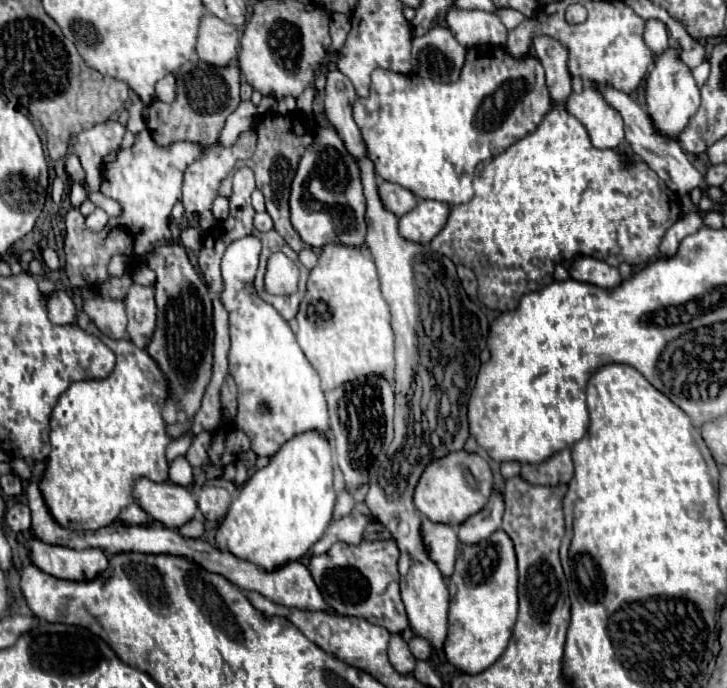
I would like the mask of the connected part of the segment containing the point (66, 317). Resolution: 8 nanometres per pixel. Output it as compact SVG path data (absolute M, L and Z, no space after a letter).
M53 292L47 298L47 316L53 324L73 324L75 314L75 304L65 292Z

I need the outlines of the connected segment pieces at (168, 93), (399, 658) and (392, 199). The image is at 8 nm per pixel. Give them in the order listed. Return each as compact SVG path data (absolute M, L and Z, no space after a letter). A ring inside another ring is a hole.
M167 74L165 78L161 78L157 84L155 84L155 92L157 92L157 98L161 102L171 102L173 100L173 88L175 88L175 80L171 74Z
M393 634L389 640L389 662L397 668L397 672L413 672L415 668L415 658L401 634Z
M379 182L379 196L385 208L397 218L407 214L417 204L417 198L409 190L401 188L399 184L391 184L391 182Z

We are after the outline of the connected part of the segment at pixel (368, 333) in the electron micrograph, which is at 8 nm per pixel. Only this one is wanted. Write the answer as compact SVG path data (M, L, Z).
M327 244L321 248L321 254L319 254L319 262L317 266L309 272L309 280L307 280L307 292L299 304L299 312L295 316L295 322L297 322L297 328L295 328L295 334L297 334L297 342L299 346L303 348L303 354L307 356L307 360L311 362L311 366L317 370L319 378L321 378L321 386L325 392L345 384L345 382L351 382L355 380L357 376L367 376L367 374L381 374L385 376L387 380L393 380L393 330L391 330L391 324L389 324L389 306L385 302L385 298L381 296L381 288L379 288L379 278L377 278L377 268L373 264L371 258L367 258L359 248L353 248L353 246L345 246L345 244Z

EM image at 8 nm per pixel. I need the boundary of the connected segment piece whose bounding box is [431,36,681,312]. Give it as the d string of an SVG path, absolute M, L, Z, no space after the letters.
M537 36L533 48L547 74L547 88L553 100L553 108L535 132L517 140L509 150L495 156L493 160L481 162L477 166L473 178L475 196L467 204L453 206L447 224L431 240L431 248L435 252L447 256L455 264L465 264L475 272L479 280L477 298L487 308L501 312L517 308L517 300L525 292L541 290L545 284L551 284L547 276L553 274L559 260L563 262L575 256L599 256L599 260L607 262L609 266L613 264L613 256L619 262L627 262L631 266L655 260L665 232L681 216L679 196L669 192L667 184L643 160L635 160L629 164L629 168L625 168L619 160L619 152L591 146L585 126L567 112L567 98L573 90L565 48L547 36Z

